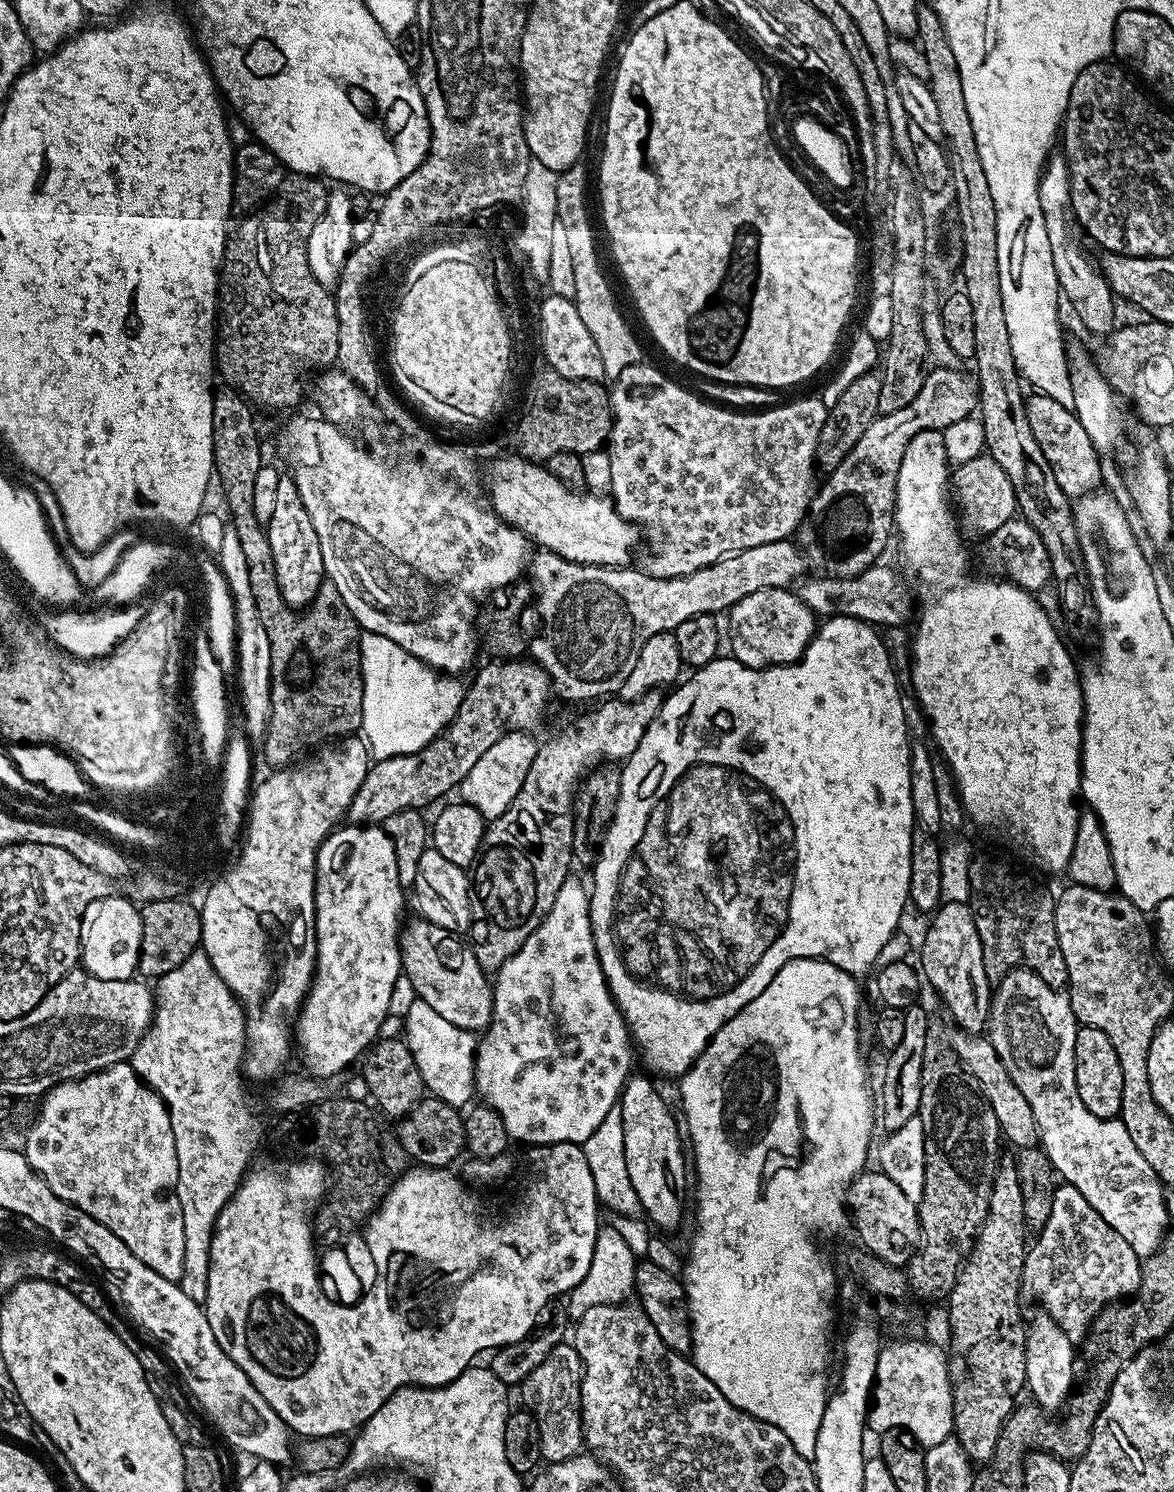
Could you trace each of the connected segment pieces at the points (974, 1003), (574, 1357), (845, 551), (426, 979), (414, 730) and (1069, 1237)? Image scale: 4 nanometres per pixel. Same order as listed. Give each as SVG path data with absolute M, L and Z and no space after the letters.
M944 902L941 903L940 907L936 909L934 915L931 917L932 925L924 932L924 945L920 948L920 964L919 967L922 969L922 976L925 981L928 980L932 983L932 988L937 992L938 995L944 999L945 1004L948 1006L948 1012L956 1019L955 1027L959 1031L967 1032L969 1034L980 1034L987 1029L988 1026L988 1008L992 1004L992 997L994 995L993 989L988 983L986 978L986 966L982 962L982 942L978 938L978 926L974 926L974 914L972 913L971 907L967 903L959 904L958 902Z
M553 1343L550 1354L538 1370L531 1372L519 1385L518 1392L524 1399L523 1407L532 1412L539 1422L540 1459L548 1464L571 1460L584 1444L584 1426L580 1423L580 1379L584 1364L578 1350L571 1343Z
M933 367L914 402L902 406L902 410L883 413L870 422L866 434L854 442L854 450L850 450L839 466L827 473L828 481L817 487L816 497L812 499L808 515L798 532L798 544L811 559L813 556L820 560L824 556L820 548L836 548L840 540L845 539L840 548L840 560L836 556L825 558L825 573L839 573L841 577L860 576L883 557L880 555L888 539L894 536L898 470L902 470L906 446L910 446L919 432L943 432L946 426L977 411L978 385L971 375L963 376L960 371L959 367Z
M423 918L403 925L400 934L400 963L403 975L414 982L417 997L432 1007L446 1022L480 1034L492 1023L492 985L489 973L478 962L471 947L459 935L434 926Z
M361 631L360 634L360 669L362 670L362 729L363 739L373 761L414 754L439 736L450 721L458 714L464 701L465 685L459 684L452 674L441 674L429 664L423 664L414 654L402 650L398 642L382 638L382 634Z
M1061 1183L1054 1194L1054 1206L1050 1209L1050 1218L1044 1228L1039 1229L1036 1245L1027 1249L1024 1257L1024 1282L1022 1292L1025 1297L1033 1296L1036 1300L1044 1303L1043 1311L1052 1317L1052 1321L1062 1329L1074 1342L1083 1341L1088 1335L1093 1320L1102 1309L1109 1304L1123 1301L1133 1295L1140 1287L1140 1265L1141 1257L1130 1250L1130 1242L1118 1234L1078 1194L1078 1190L1073 1184Z

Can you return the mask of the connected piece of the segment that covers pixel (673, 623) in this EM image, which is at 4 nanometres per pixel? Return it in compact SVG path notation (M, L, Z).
M791 539L779 540L754 546L750 550L733 552L731 556L724 556L689 576L663 580L648 575L636 566L605 568L602 564L575 564L553 552L540 550L537 553L537 556L535 553L531 557L526 568L535 599L540 599L540 633L531 637L531 659L543 668L562 699L591 702L619 693L622 682L626 682L630 670L634 670L634 662L638 662L642 646L646 646L646 641L654 638L654 634L675 633L676 628L686 622L686 618L694 618L698 614L723 613L742 602L746 594L754 594L754 590L795 585L805 575L806 561L805 553Z

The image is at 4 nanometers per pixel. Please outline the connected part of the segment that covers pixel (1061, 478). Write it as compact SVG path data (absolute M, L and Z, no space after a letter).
M1041 394L1029 395L1026 403L1034 438L1038 438L1038 446L1042 446L1042 454L1046 454L1046 462L1050 462L1054 470L1054 478L1058 478L1058 486L1062 486L1062 490L1070 498L1079 498L1088 492L1097 491L1101 487L1102 456L1082 428L1073 409L1062 406L1054 398Z

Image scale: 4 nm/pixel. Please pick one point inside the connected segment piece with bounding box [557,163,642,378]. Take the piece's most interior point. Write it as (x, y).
(596, 304)

